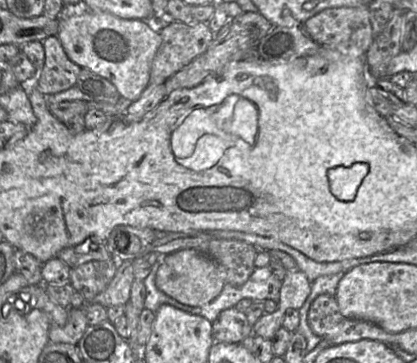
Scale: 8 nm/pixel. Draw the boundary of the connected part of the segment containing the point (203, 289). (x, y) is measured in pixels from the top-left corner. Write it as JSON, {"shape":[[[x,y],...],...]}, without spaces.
{"shape":[[[182,249],[164,257],[157,270],[155,283],[160,291],[178,302],[199,307],[208,304],[221,293],[226,283],[226,272],[219,263],[202,252]]]}

